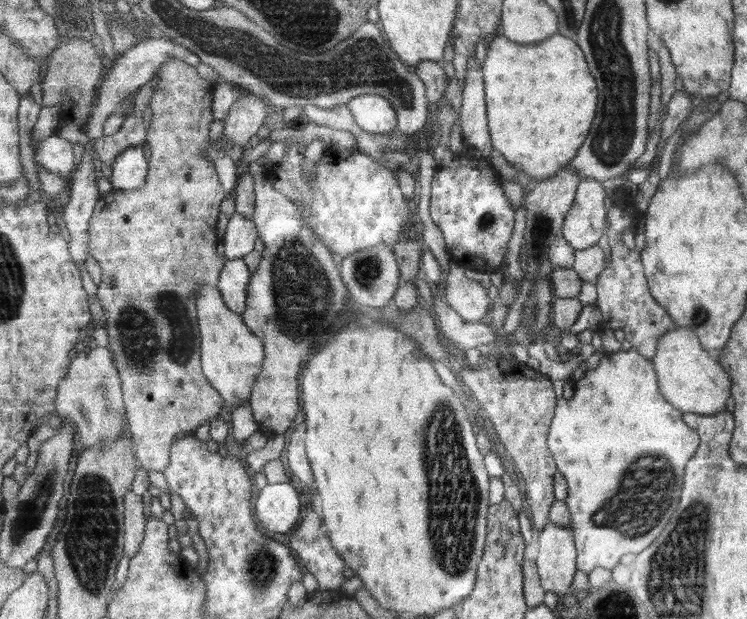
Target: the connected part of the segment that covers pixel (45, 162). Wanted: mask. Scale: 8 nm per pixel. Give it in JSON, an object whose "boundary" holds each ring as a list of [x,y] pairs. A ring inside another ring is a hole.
{"boundary":[[[31,130],[31,146],[34,147],[34,162],[39,166],[44,166],[49,172],[67,177],[69,172],[76,170],[75,152],[73,152],[73,142],[61,138],[58,134],[44,138],[42,141],[33,140],[33,130]]]}

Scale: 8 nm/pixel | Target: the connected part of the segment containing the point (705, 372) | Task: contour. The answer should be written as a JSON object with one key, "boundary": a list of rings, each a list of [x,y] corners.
{"boundary":[[[676,327],[657,340],[655,356],[649,360],[654,368],[659,393],[682,413],[713,414],[724,410],[731,392],[731,381],[722,366],[711,360],[699,345],[698,338],[687,328]]]}

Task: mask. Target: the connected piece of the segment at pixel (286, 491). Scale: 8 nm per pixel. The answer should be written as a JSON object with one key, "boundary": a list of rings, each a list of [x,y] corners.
{"boundary":[[[288,481],[263,485],[257,492],[255,503],[255,514],[262,528],[269,534],[285,534],[291,528],[295,528],[303,510],[299,493]]]}

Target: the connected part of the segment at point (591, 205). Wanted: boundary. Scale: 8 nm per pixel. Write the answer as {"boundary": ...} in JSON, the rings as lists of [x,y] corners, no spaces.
{"boundary":[[[580,179],[566,218],[562,222],[561,236],[575,251],[595,247],[603,234],[605,208],[603,188],[595,179]]]}

